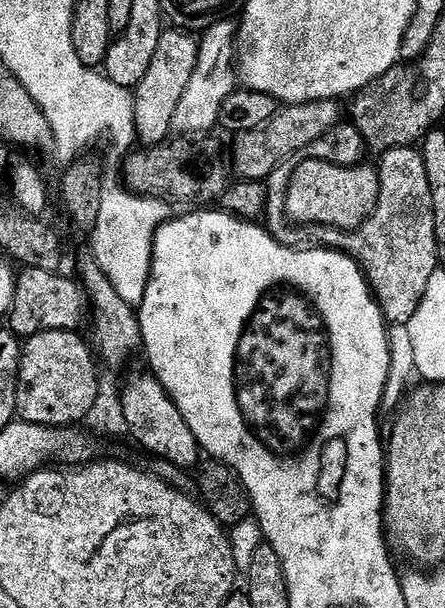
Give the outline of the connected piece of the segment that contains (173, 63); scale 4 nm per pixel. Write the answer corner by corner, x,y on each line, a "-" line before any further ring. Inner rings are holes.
164,31
159,50
149,68
149,74
137,89
135,120
138,139
144,140
144,145
162,144
172,135
179,115
179,103
197,70
200,41
198,35
190,36
187,32

